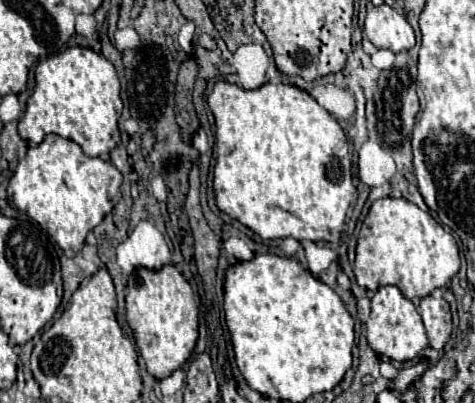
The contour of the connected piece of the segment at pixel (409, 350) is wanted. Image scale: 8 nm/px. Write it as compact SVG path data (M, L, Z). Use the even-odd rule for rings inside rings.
M382 286L374 294L372 312L366 320L366 340L376 354L384 354L396 362L408 362L428 346L426 330L414 302L404 298L404 294L396 286Z

